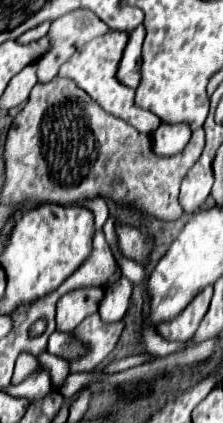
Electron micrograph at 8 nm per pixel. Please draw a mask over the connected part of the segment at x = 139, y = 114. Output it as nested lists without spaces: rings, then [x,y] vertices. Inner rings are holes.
[[[108,32],[108,36],[104,36],[104,38],[100,36],[100,38],[94,38],[92,42],[88,42],[61,66],[59,76],[74,80],[78,87],[82,88],[92,99],[97,99],[98,104],[106,112],[110,112],[112,116],[122,118],[124,122],[132,124],[138,132],[152,134],[154,128],[158,128],[160,118],[154,112],[136,106],[134,92],[130,88],[126,88],[124,84],[120,84],[118,78],[116,78],[116,71],[122,58],[122,52],[124,52],[124,46],[128,42],[128,34],[120,32],[120,40],[112,40],[110,42],[112,48],[108,48],[108,40],[112,40],[112,32]]]

